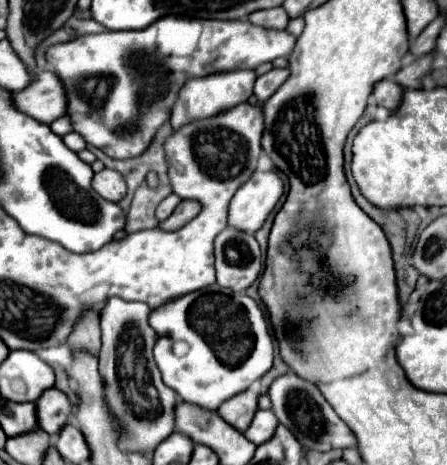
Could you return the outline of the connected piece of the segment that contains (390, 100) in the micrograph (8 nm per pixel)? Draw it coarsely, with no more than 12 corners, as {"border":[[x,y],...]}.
{"border":[[381,80],[373,98],[395,112],[403,98],[403,86]]}

